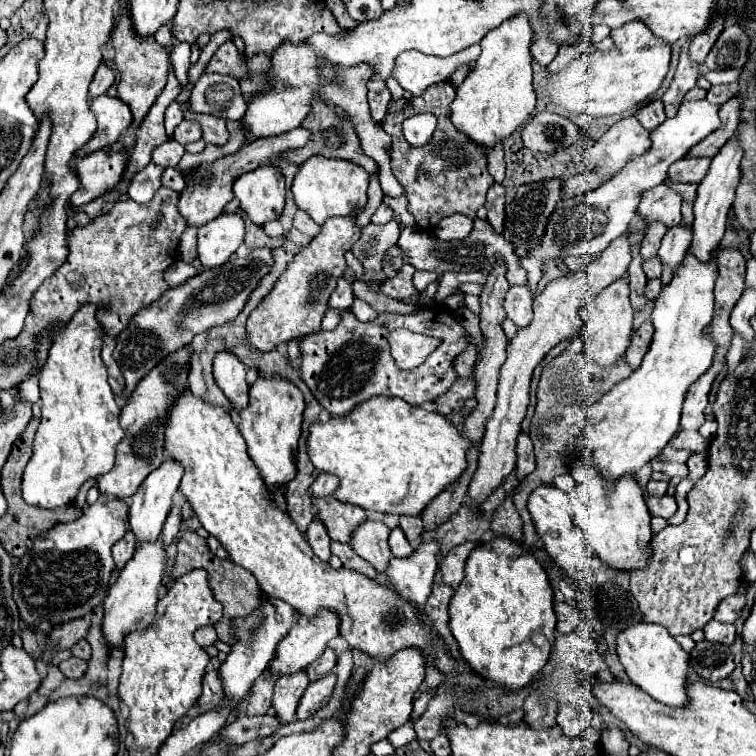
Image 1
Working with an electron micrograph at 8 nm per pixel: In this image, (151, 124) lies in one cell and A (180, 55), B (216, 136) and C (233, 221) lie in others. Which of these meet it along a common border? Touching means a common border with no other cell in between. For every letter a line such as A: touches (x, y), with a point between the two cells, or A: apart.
A: touches (175, 75)
B: apart
C: apart

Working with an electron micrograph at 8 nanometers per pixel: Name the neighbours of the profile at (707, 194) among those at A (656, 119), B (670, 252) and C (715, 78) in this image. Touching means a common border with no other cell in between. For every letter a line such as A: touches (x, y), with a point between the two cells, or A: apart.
A: apart
B: touches (690, 240)
C: apart

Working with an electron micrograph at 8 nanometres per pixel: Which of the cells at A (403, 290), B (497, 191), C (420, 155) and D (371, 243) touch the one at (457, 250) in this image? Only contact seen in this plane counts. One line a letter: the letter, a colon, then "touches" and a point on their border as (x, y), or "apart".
A: touches (409, 265)
B: touches (492, 227)
C: touches (420, 229)
D: touches (399, 235)

